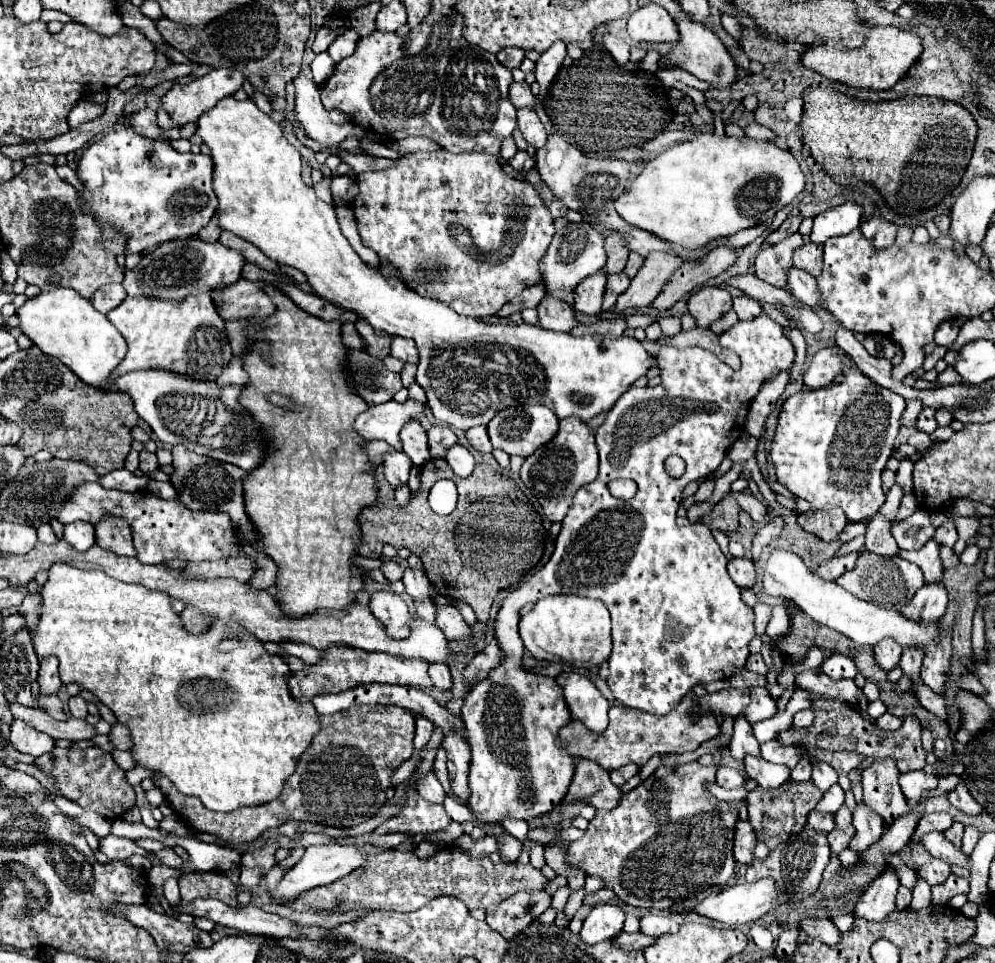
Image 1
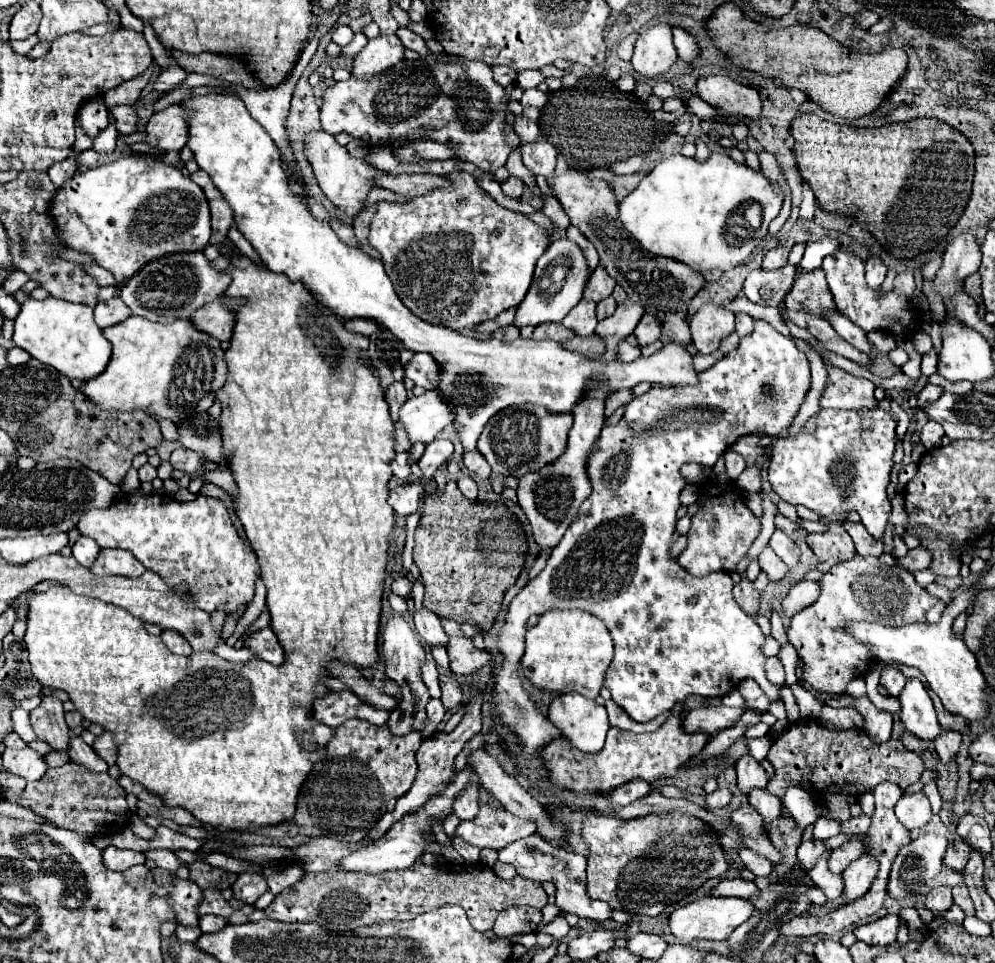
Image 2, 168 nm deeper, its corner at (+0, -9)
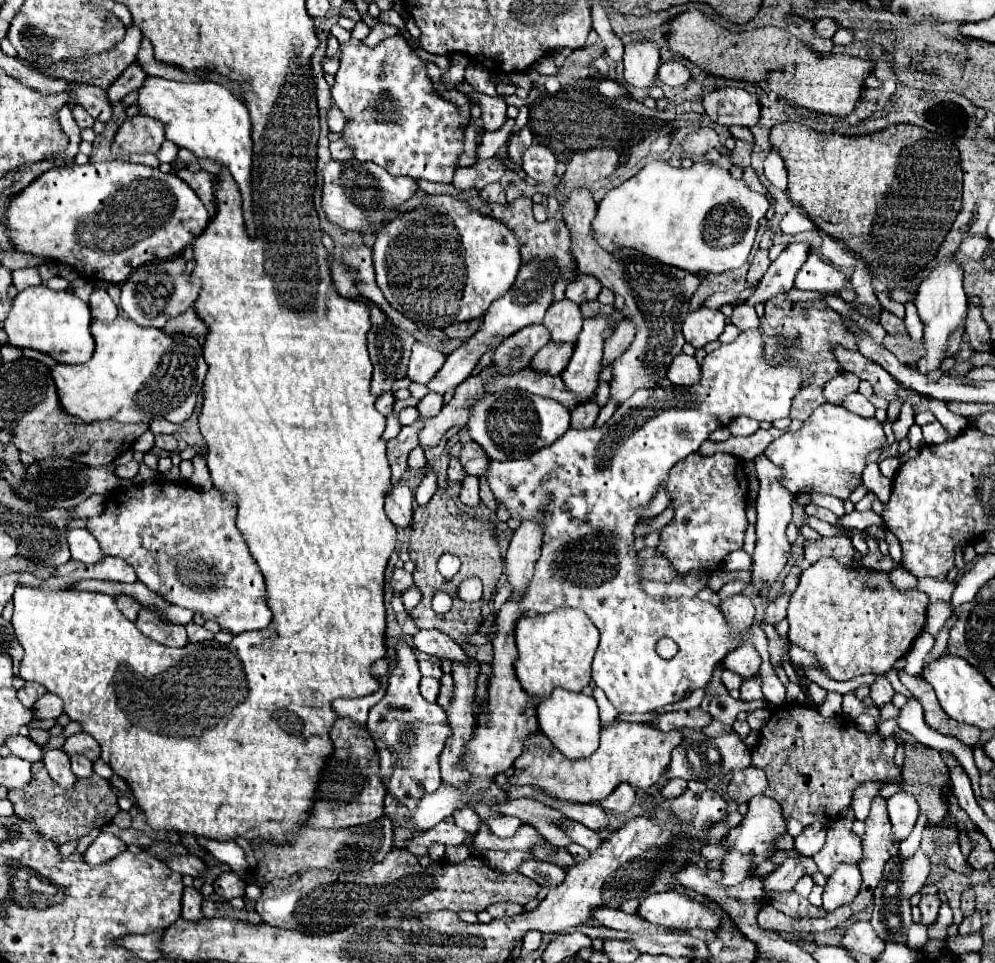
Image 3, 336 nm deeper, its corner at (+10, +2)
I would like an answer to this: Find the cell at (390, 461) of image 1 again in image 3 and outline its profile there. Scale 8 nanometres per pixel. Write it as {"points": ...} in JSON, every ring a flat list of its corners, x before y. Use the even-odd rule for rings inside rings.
{"points":[[394,487,386,497,386,515,398,529,412,527,412,501,414,495,408,487]]}

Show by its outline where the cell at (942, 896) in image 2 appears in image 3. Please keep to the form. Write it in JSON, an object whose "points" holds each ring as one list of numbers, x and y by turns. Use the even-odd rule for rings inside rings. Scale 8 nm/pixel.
{"points":[[922,895,922,901,920,901,918,907,920,907,920,911,922,911,920,923,922,923,924,927,928,927,928,925,932,925,932,923,936,921,936,917,938,917,940,899,938,899,938,895]]}

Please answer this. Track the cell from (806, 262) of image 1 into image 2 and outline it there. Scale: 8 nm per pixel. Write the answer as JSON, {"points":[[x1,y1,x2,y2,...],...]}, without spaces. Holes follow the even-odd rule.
{"points":[[822,268,812,272,798,272,790,294,784,298,784,306,794,310,808,310,814,314,834,310,836,306,828,290,826,276,822,274]]}

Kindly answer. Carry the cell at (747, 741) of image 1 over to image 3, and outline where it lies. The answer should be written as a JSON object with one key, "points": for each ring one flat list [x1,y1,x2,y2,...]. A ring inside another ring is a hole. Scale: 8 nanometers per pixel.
{"points":[[748,767,744,771,736,771,732,775,732,781,728,785,728,797,732,801,740,803,748,803,752,797,762,795,768,787,768,779,764,775,762,769,756,767]]}

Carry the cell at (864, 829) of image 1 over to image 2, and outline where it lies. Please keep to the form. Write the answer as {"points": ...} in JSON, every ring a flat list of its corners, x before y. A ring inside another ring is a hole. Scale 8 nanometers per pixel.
{"points":[[862,852,862,858,858,858,858,862,852,862,842,874,846,900,854,902,862,898,870,890,876,874,878,874,878,860,872,854]]}

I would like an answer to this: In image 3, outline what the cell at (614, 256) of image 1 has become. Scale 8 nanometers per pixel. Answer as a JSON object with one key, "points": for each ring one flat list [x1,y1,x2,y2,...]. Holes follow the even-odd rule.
{"points":[[578,275,578,279,566,287,566,297,572,303,582,305,586,301,594,301,598,297,600,289,602,289,602,285,594,277,590,277,590,275]]}

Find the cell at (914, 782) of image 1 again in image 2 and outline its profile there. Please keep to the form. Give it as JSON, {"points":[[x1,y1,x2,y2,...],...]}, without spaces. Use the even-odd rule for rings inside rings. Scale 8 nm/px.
{"points":[[924,792,902,794,902,798,900,798,898,804,896,804,896,816,898,816,898,820,900,820,908,830,922,828,922,826,932,818,930,800,926,798]]}

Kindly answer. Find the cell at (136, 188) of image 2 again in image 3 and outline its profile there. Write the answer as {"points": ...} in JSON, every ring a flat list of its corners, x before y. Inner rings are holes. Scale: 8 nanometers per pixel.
{"points":[[104,161,54,167,42,173,26,189,16,193,16,199,12,199,8,211,4,213,2,227,14,251,66,263,84,279,124,283,136,267,142,267,154,259,172,259,180,255,186,245,190,245,206,229,208,219,210,215,198,195,174,173,162,173,160,169,128,161]]}

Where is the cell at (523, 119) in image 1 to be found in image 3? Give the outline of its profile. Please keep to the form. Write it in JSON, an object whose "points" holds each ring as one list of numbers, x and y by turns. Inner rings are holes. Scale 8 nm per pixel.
{"points":[[532,145,524,151,522,169,540,185,552,183,556,177,556,157,542,145]]}

